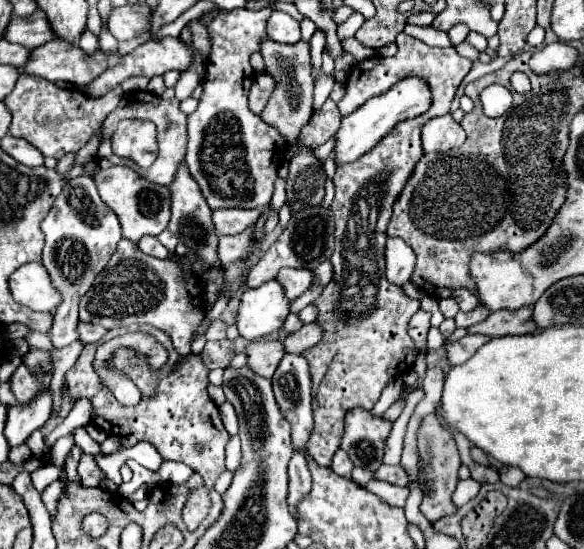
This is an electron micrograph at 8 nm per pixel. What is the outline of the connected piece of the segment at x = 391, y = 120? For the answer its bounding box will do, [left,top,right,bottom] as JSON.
[333,77,431,167]

